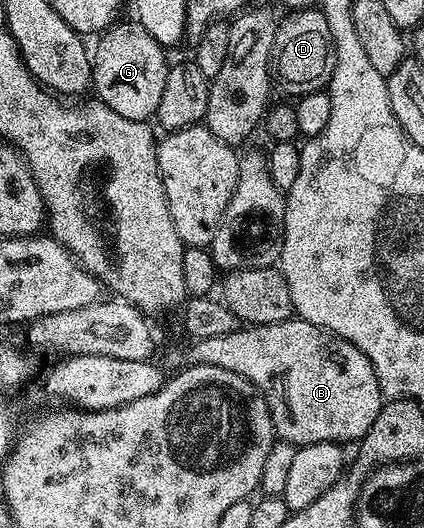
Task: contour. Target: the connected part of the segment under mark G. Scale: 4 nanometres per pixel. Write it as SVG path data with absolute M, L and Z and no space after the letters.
M137 21L115 22L109 29L101 32L98 41L98 48L93 48L92 51L92 91L93 94L98 94L95 95L97 102L120 113L120 117L149 120L157 112L160 93L164 91L164 81L168 70L165 55L167 52L164 47L154 40L152 34L148 33L148 29L142 27Z

